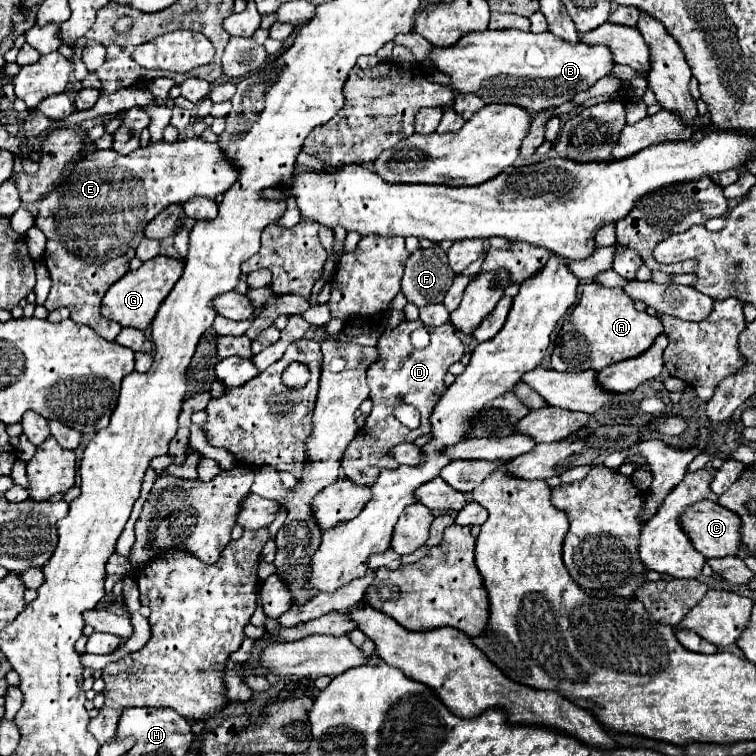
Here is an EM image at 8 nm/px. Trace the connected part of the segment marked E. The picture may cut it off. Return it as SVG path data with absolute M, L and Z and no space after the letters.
M196 136L176 140L172 144L158 142L146 148L138 148L128 156L122 156L114 150L96 150L88 154L70 172L66 172L62 182L44 200L40 200L38 206L36 226L48 238L44 262L52 278L52 288L44 302L44 308L56 310L66 306L70 308L70 318L74 322L94 328L106 340L114 340L122 326L102 316L100 302L106 290L128 272L128 262L134 258L134 250L144 238L146 224L168 204L184 204L194 196L214 200L218 194L226 192L238 180L238 174L238 166L226 158L218 142L206 142L204 138Z

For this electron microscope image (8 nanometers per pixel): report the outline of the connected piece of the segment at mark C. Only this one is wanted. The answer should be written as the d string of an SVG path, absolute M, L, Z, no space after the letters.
M702 500L694 504L694 508L688 508L682 514L682 526L686 534L690 536L694 548L704 556L704 558L724 558L724 556L734 556L742 544L742 520L736 512L730 512L728 508L720 506L718 502L712 500Z

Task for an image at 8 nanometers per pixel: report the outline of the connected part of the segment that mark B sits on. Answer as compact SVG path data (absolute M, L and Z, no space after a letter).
M520 30L468 32L454 46L432 46L428 60L450 78L452 90L486 96L486 104L514 102L528 108L532 114L550 106L560 106L576 92L588 90L596 80L608 76L614 64L612 52L604 44L588 46L580 42L572 46L550 32L532 34Z

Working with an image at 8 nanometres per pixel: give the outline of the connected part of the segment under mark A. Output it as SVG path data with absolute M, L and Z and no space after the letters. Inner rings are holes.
M588 282L582 288L580 302L570 314L574 328L562 328L552 352L552 368L558 372L580 372L580 370L602 370L614 362L634 358L648 350L654 338L662 332L658 316L638 312L634 302L624 294L622 288L604 288L596 282Z

